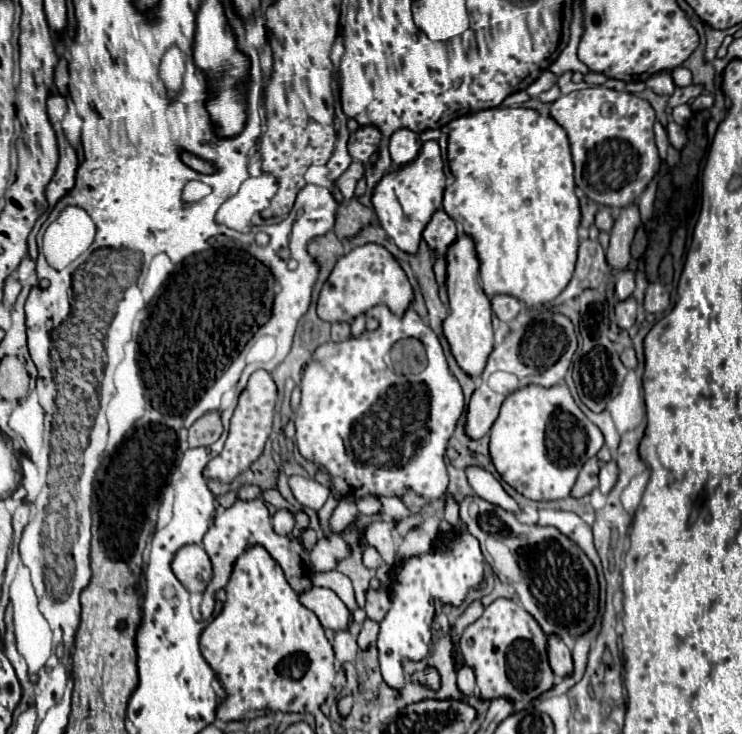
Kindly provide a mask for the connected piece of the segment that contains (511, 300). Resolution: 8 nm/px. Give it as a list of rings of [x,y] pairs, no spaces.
[[[494,295],[492,297],[492,311],[498,315],[500,321],[512,321],[522,309],[522,303],[512,295]]]

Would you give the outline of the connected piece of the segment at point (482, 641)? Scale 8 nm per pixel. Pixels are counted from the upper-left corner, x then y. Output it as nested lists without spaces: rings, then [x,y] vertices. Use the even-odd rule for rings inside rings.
[[[496,599],[482,617],[468,625],[460,639],[466,665],[474,665],[482,697],[496,699],[508,695],[514,703],[530,701],[554,685],[552,669],[546,661],[546,637],[530,613],[516,601]]]

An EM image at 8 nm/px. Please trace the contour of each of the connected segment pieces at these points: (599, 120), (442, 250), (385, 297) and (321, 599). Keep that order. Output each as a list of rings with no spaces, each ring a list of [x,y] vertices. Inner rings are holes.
[[[586,87],[558,97],[550,107],[550,117],[568,133],[576,187],[598,205],[614,209],[622,209],[640,199],[642,191],[660,169],[652,131],[656,115],[646,99],[608,87]]]
[[[438,209],[434,217],[430,219],[430,225],[424,229],[424,241],[430,245],[432,255],[434,255],[434,273],[438,285],[444,285],[446,281],[446,253],[450,245],[458,239],[458,229],[456,223],[448,217],[444,209]]]
[[[362,245],[354,247],[346,253],[334,267],[328,277],[320,299],[318,299],[318,315],[324,321],[352,321],[354,319],[354,303],[366,303],[362,311],[368,311],[374,305],[388,305],[394,313],[404,313],[412,301],[412,287],[400,269],[398,261],[380,245]]]
[[[312,587],[304,595],[300,595],[300,601],[304,607],[314,611],[322,623],[324,629],[334,629],[334,631],[344,631],[348,629],[348,615],[350,611],[346,605],[340,601],[340,597],[322,587]]]

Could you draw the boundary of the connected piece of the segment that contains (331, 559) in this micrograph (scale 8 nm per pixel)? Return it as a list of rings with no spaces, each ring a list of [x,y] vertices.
[[[322,535],[310,551],[310,561],[314,565],[314,571],[332,571],[336,567],[336,561],[346,555],[348,555],[346,543],[340,537]]]

